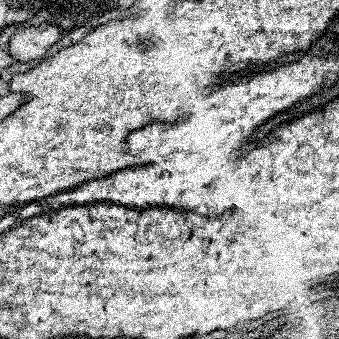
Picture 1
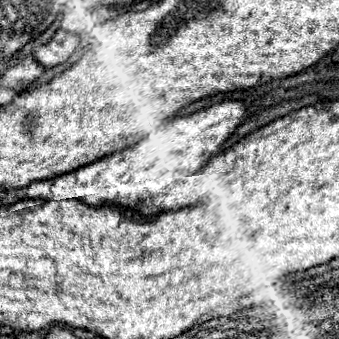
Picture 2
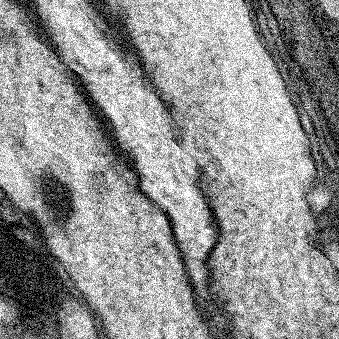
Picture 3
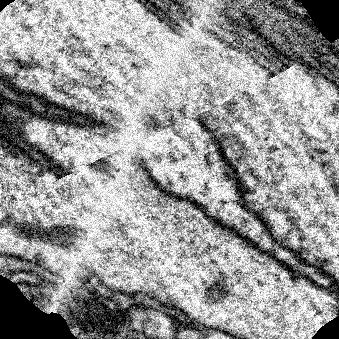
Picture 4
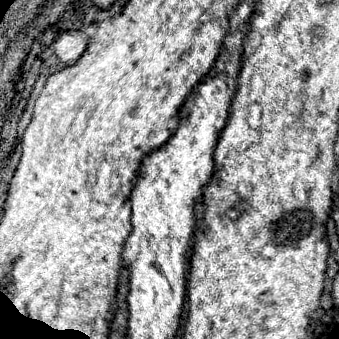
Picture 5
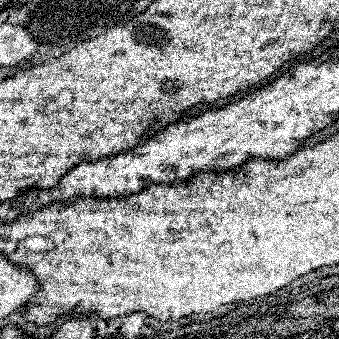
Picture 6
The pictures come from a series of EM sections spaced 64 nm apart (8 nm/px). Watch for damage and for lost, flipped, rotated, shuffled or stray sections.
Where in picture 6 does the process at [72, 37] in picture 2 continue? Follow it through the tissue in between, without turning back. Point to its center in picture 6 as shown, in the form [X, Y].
[12, 46]

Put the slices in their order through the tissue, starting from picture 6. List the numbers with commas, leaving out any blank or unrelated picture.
6, 5, 3, 1, 4, 2

